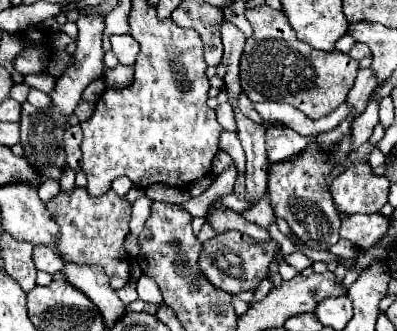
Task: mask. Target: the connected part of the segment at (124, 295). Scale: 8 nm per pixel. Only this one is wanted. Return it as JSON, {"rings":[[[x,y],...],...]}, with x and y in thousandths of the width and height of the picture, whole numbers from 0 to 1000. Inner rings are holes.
{"rings":[[[325,846],[305,876],[295,876],[295,894],[305,912],[325,918],[335,906],[345,906],[345,882],[340,882],[340,846]]]}

